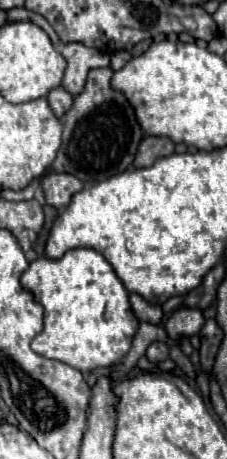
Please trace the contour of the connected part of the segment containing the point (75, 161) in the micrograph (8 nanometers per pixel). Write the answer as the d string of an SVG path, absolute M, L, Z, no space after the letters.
M96 68L88 74L84 90L74 98L72 108L64 116L62 146L52 164L54 170L74 174L84 182L102 182L132 166L144 132L128 98L112 88L112 74L112 68Z

